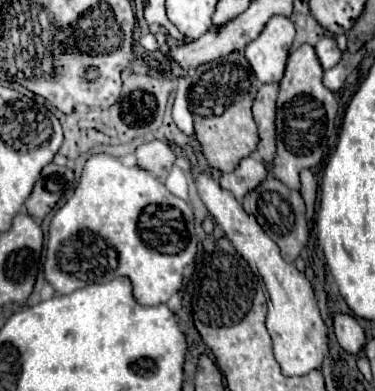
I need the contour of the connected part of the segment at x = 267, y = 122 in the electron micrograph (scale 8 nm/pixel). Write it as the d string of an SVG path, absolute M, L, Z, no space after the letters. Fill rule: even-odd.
M263 83L253 103L253 119L259 129L257 153L265 163L273 161L275 155L275 99L279 83Z

